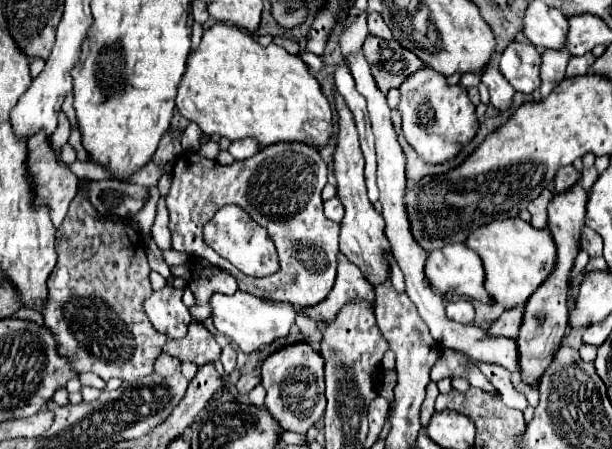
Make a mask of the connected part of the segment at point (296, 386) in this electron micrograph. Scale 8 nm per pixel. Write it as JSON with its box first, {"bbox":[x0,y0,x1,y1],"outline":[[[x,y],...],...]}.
{"bbox":[261,341,325,433],"outline":[[[299,341],[285,347],[279,347],[277,351],[269,353],[261,363],[261,385],[267,391],[265,407],[273,417],[279,421],[279,425],[293,433],[307,433],[311,425],[319,421],[319,417],[325,411],[325,379],[323,379],[323,367],[325,359],[317,349],[313,349],[309,343]]]}

